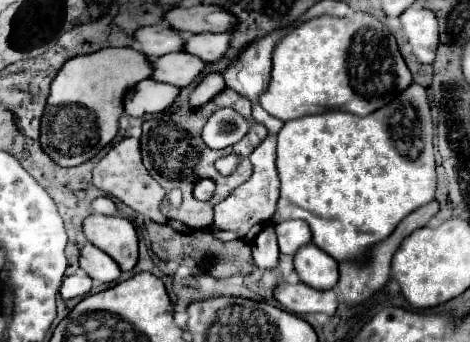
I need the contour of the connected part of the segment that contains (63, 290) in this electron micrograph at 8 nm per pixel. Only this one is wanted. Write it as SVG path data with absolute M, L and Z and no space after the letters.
M76 273L76 275L70 275L62 281L62 287L60 287L60 295L64 299L74 299L74 297L82 297L86 295L88 291L92 289L92 279L84 273Z

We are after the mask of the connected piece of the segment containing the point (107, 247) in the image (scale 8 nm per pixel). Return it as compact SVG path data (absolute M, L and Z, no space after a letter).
M90 215L84 221L84 233L92 245L108 253L122 271L132 271L138 263L138 237L134 225L122 217Z

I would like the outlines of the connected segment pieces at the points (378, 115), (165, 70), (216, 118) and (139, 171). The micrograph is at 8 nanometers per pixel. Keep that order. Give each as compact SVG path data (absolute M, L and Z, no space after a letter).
M418 83L366 117L326 111L284 123L276 149L280 199L272 221L308 221L314 245L334 261L364 263L370 249L390 237L406 215L434 199L432 137L426 89Z
M182 51L152 59L152 65L154 65L152 79L178 87L188 87L192 81L196 81L198 75L202 75L206 61Z
M220 109L218 113L214 113L204 131L202 131L202 139L206 141L208 147L212 149L222 149L228 147L236 141L240 141L248 131L248 123L246 119L242 119L236 111L232 109Z
M128 137L122 139L118 145L114 145L94 167L92 173L94 185L98 189L102 189L104 193L120 199L124 205L128 205L130 209L134 209L136 213L144 215L146 219L154 221L154 223L166 223L168 219L160 213L160 201L166 195L164 189L150 177L150 173L146 171L146 167L142 165L142 155L140 155L140 139Z

